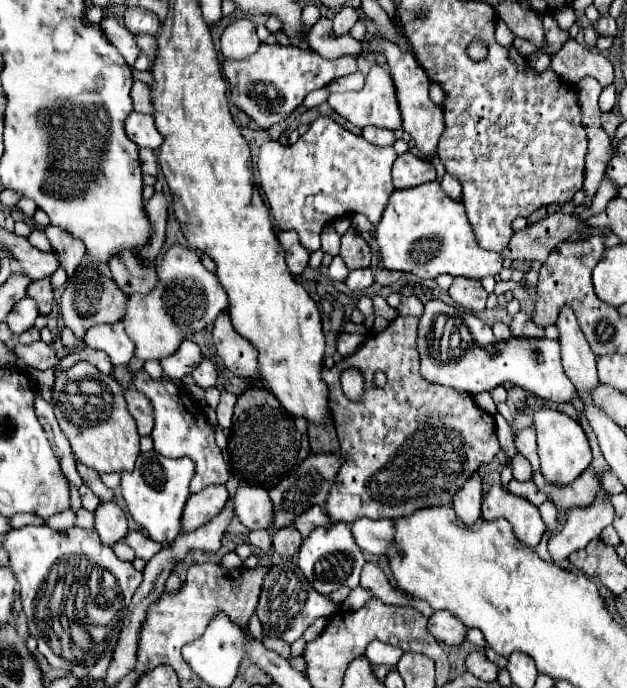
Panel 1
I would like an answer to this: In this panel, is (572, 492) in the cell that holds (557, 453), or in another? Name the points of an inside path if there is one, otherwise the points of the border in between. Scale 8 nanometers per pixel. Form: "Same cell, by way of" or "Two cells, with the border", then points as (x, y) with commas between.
Two cells, with the border (539, 471), (549, 483), (567, 484), (573, 482), (583, 471), (590, 468)

